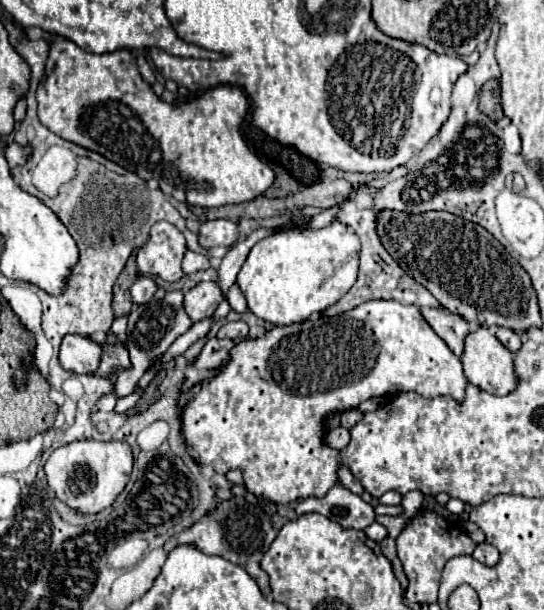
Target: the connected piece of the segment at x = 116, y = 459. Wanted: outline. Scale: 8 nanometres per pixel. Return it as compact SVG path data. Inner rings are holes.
M78 440L66 446L56 448L44 464L48 488L54 490L56 498L62 500L70 510L92 516L108 508L116 496L128 484L132 472L132 452L126 442L96 442L96 440Z

